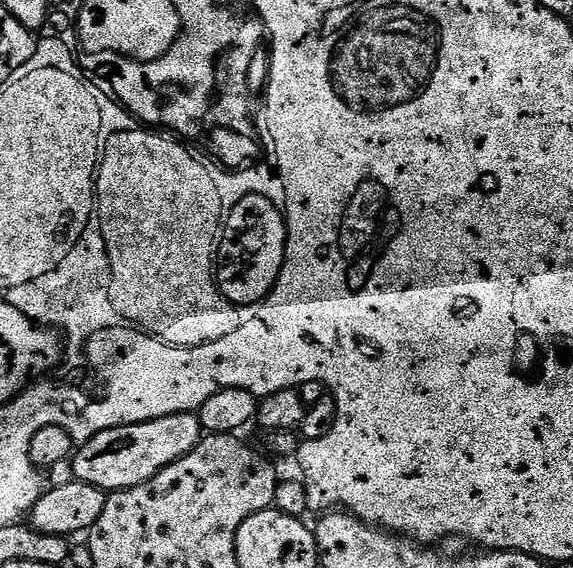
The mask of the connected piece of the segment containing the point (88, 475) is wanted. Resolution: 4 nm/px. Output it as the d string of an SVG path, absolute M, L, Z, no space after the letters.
M183 411L177 415L158 417L134 425L122 425L98 433L83 443L73 454L70 468L77 480L89 483L105 493L125 491L150 481L162 469L174 461L186 457L202 438L199 414Z

